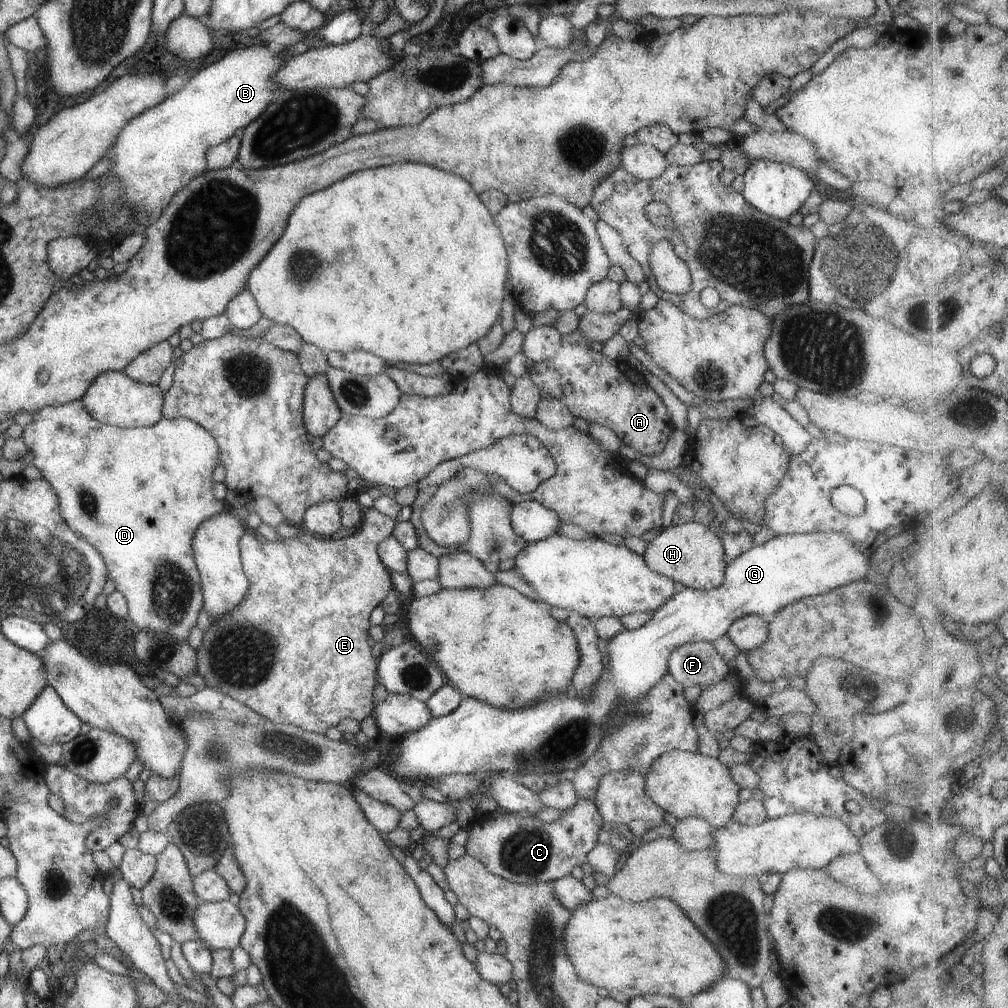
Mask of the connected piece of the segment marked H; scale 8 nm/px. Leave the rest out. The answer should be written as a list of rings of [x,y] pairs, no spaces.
[[[689,521],[665,527],[646,544],[642,557],[647,568],[655,574],[670,578],[691,590],[711,590],[723,582],[726,564],[722,546],[721,539],[710,524]]]

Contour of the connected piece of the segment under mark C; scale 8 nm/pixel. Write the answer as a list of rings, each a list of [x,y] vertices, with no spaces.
[[[591,798],[577,799],[573,806],[559,812],[559,815],[549,823],[530,817],[528,814],[499,810],[493,814],[477,815],[467,827],[465,853],[481,862],[487,868],[487,872],[512,883],[528,885],[551,882],[567,876],[575,866],[581,866],[586,862],[587,853],[597,844],[597,833],[604,820]]]

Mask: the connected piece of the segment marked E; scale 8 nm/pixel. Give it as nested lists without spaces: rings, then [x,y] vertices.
[[[372,507],[363,509],[363,511],[361,526],[352,534],[319,537],[310,533],[299,532],[291,538],[259,542],[259,540],[255,540],[255,536],[251,535],[251,530],[249,532],[247,529],[245,534],[239,537],[238,547],[241,566],[249,583],[249,588],[247,588],[247,594],[243,596],[243,600],[229,614],[223,614],[219,618],[210,618],[209,628],[203,632],[201,645],[195,650],[195,674],[201,676],[206,687],[223,692],[225,696],[244,704],[247,708],[271,722],[293,725],[312,733],[323,734],[327,728],[336,726],[337,722],[343,720],[343,718],[351,718],[355,722],[360,722],[363,718],[372,714],[376,685],[375,668],[378,662],[377,658],[373,658],[373,654],[371,654],[371,646],[367,644],[370,612],[375,606],[379,605],[381,600],[389,594],[389,590],[396,584],[395,577],[379,560],[376,548],[381,540],[385,540],[391,534],[396,521],[383,516],[381,512],[377,512]]]

